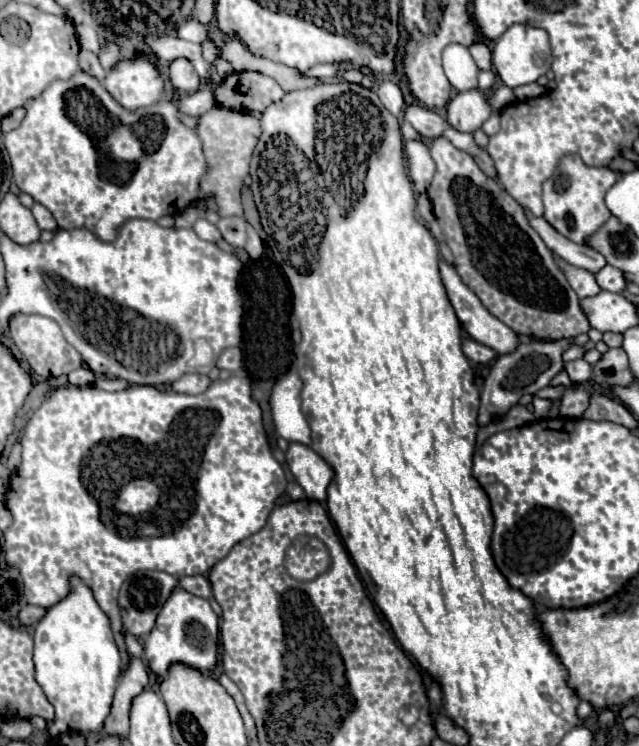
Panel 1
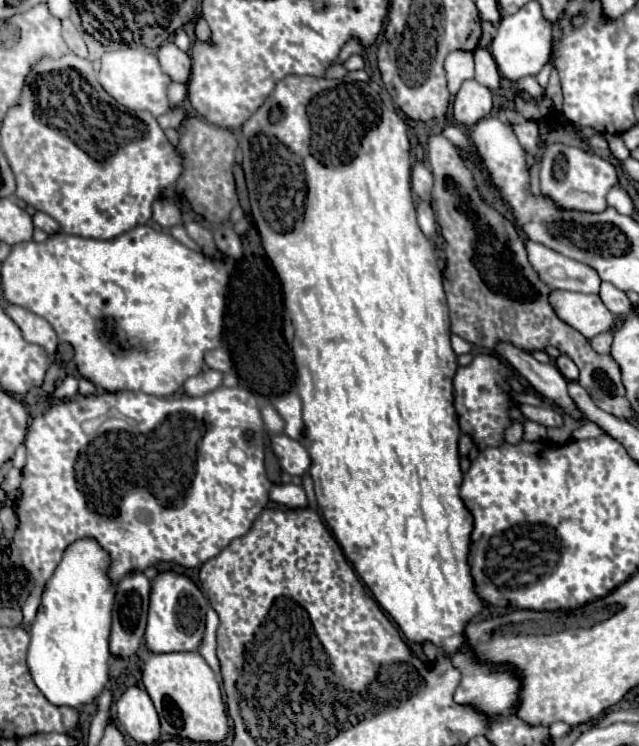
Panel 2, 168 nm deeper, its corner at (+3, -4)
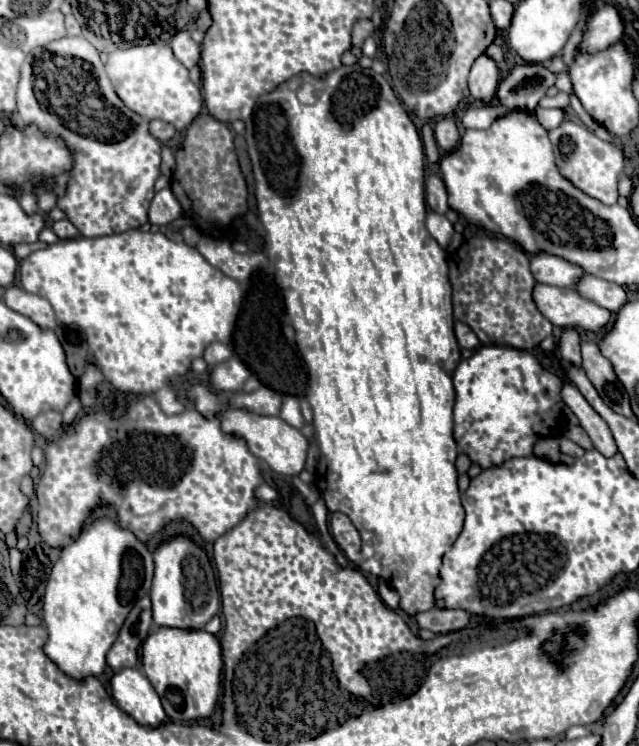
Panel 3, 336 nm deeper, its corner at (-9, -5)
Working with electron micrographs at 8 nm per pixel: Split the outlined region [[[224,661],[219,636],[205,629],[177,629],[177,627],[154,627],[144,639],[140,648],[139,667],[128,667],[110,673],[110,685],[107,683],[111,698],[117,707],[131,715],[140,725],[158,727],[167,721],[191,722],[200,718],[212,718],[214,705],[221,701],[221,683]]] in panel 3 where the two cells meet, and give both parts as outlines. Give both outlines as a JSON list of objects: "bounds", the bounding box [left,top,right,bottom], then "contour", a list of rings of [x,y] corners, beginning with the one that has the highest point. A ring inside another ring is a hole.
[{"bounds":[139,627,224,722],"contour":[[[154,627],[140,648],[139,667],[160,696],[171,721],[191,722],[212,718],[214,705],[221,701],[224,661],[219,636],[205,629]]]},{"bounds":[107,667,167,727],"contour":[[[140,667],[124,668],[110,675],[112,679],[107,687],[117,707],[131,715],[140,725],[158,727],[167,721],[160,696]]]}]

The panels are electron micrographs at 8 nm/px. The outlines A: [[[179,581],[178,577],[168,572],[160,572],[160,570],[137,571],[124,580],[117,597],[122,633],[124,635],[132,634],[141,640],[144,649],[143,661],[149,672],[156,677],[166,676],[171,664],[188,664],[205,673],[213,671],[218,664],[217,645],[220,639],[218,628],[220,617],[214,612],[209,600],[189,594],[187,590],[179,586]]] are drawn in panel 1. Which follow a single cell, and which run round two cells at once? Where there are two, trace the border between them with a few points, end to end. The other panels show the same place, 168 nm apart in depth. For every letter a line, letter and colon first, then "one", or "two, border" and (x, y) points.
A: two, border (178, 585), (167, 596), (155, 616), (154, 626), (141, 640)

